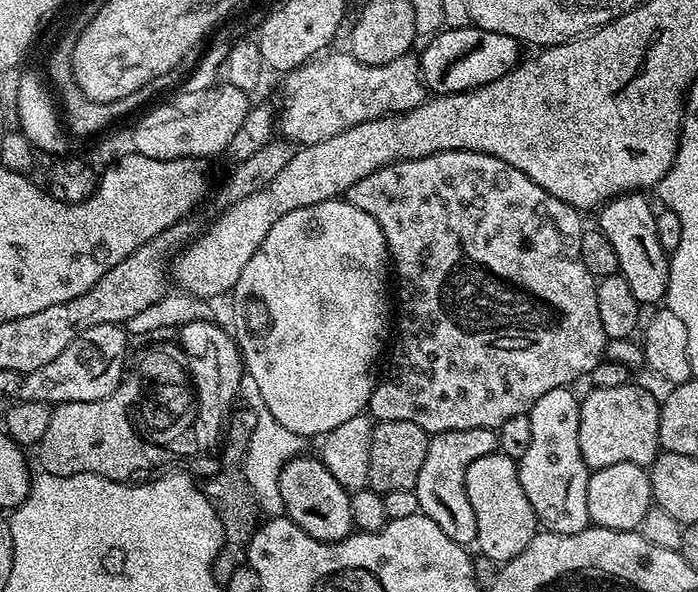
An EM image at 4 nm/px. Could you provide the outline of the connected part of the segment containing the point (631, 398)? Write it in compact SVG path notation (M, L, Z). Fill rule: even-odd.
M635 382L622 386L591 389L588 397L580 400L580 429L578 442L582 458L589 469L614 466L614 462L630 462L641 466L651 465L658 455L660 439L660 404Z

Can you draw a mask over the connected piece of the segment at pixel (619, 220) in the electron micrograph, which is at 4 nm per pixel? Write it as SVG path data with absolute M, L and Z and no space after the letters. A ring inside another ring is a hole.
M626 192L616 196L599 209L598 227L610 238L610 246L614 246L614 254L618 254L619 275L630 282L630 290L641 306L656 306L668 294L669 253L662 250L662 242L658 242L656 229L656 212L648 205L647 195L640 192Z

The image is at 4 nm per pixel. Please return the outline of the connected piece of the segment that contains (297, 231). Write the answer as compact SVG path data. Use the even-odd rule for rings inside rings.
M347 199L327 200L314 206L306 206L302 210L294 210L286 214L266 234L262 246L246 262L246 270L238 278L234 291L231 293L232 308L236 311L236 347L244 362L247 375L258 382L258 390L274 418L282 422L290 430L305 438L319 437L325 432L334 430L334 426L342 426L346 418L361 415L368 407L368 399L372 396L374 379L372 380L372 363L380 352L380 343L384 340L384 331L388 328L388 276L390 280L390 257L388 243L384 241L382 230L366 210L358 210L358 206L348 203Z

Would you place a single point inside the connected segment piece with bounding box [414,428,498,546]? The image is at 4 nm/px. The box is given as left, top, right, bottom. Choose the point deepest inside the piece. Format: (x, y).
(441, 488)

